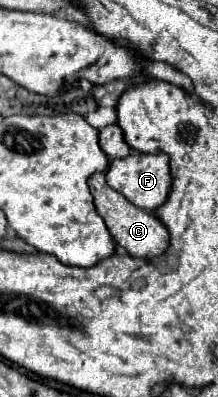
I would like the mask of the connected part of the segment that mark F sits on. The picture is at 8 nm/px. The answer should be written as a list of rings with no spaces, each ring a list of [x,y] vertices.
[[[138,153],[138,155],[128,155],[124,159],[114,159],[112,165],[108,167],[106,181],[112,189],[122,193],[130,203],[144,211],[154,211],[158,205],[162,205],[170,193],[170,165],[168,165],[168,155],[166,153]]]

